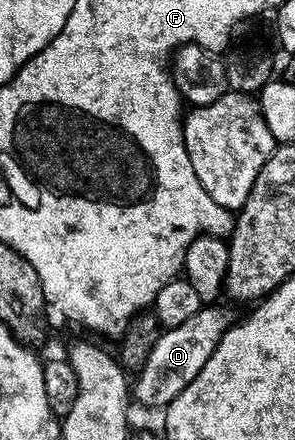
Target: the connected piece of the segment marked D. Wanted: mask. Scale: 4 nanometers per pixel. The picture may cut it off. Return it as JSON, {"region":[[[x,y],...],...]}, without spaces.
{"region":[[[207,303],[192,315],[185,319],[185,323],[177,323],[177,327],[163,329],[160,332],[157,343],[149,351],[149,359],[145,359],[143,366],[137,370],[136,379],[133,381],[133,397],[143,405],[160,405],[166,407],[171,404],[197,375],[201,375],[201,367],[209,363],[209,355],[217,351],[217,343],[232,325],[236,324],[237,316],[231,309],[222,309],[222,304]]]}

